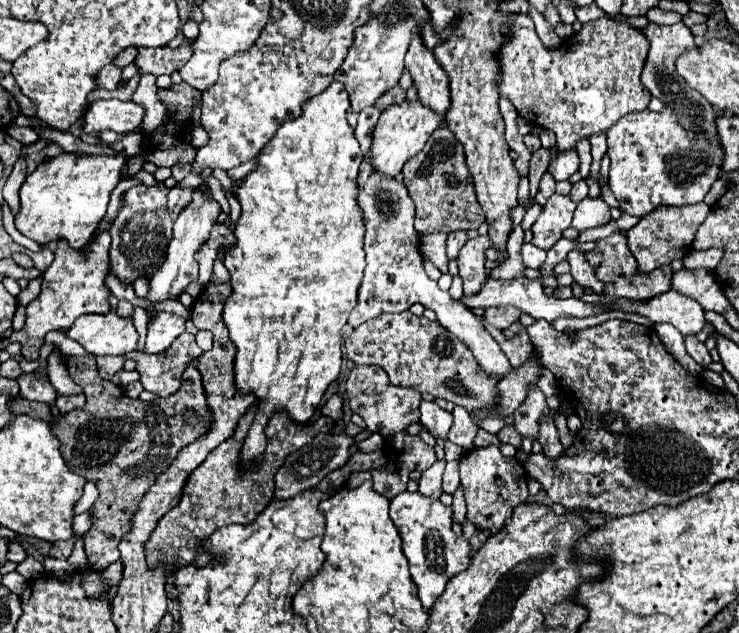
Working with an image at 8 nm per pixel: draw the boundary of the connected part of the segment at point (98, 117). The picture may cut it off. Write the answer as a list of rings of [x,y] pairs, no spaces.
[[[96,100],[88,104],[88,112],[84,112],[84,130],[102,132],[114,130],[118,134],[134,132],[142,124],[144,108],[134,102],[120,102],[120,100]]]

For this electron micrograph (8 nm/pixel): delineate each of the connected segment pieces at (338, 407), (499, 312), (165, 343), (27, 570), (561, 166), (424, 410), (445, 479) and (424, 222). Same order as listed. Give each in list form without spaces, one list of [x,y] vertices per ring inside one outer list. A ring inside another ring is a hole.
[[[334,394],[332,398],[328,398],[328,402],[322,406],[322,414],[330,416],[334,420],[342,418],[342,398],[340,398],[340,394]]]
[[[494,306],[494,308],[486,308],[486,316],[484,320],[494,324],[500,330],[506,330],[508,326],[512,326],[518,318],[520,318],[520,310],[516,308],[508,308],[508,306]]]
[[[158,312],[154,320],[148,324],[148,336],[146,336],[146,352],[148,354],[160,354],[170,348],[170,344],[186,330],[186,320],[182,316],[170,314],[170,312]]]
[[[28,556],[22,564],[18,564],[18,566],[16,566],[16,572],[18,572],[18,574],[22,574],[22,576],[30,582],[30,580],[40,578],[40,576],[44,574],[44,568],[42,568],[42,564],[40,564],[36,558]]]
[[[570,148],[568,152],[556,154],[556,158],[550,162],[548,172],[554,176],[554,180],[568,180],[574,172],[578,172],[578,154],[576,148]]]
[[[420,402],[420,422],[432,432],[432,436],[440,436],[442,440],[446,440],[446,434],[452,426],[452,414],[436,408],[434,402]]]
[[[446,462],[446,470],[442,476],[442,490],[448,494],[454,494],[454,490],[460,484],[460,476],[458,476],[458,462]]]
[[[444,126],[438,128],[426,142],[420,154],[410,158],[404,168],[404,186],[408,188],[410,198],[416,204],[416,230],[420,234],[444,232],[450,234],[454,230],[478,230],[478,226],[486,220],[484,210],[480,208],[472,176],[466,168],[464,148],[452,132]]]

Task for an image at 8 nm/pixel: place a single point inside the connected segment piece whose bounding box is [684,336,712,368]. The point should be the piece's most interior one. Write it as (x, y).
(694, 347)

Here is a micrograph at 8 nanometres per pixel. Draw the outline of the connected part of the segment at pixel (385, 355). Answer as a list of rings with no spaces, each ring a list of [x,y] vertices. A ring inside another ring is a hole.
[[[400,312],[392,316],[376,316],[376,320],[368,320],[356,326],[354,332],[346,338],[344,346],[346,346],[348,360],[352,360],[354,364],[376,364],[388,374],[388,378],[396,386],[408,386],[418,392],[430,392],[434,398],[444,398],[448,402],[454,402],[456,406],[466,408],[472,422],[490,434],[498,434],[504,426],[512,426],[512,416],[502,418],[502,416],[496,416],[494,412],[496,410],[496,384],[498,384],[496,376],[488,376],[478,366],[472,352],[468,352],[468,346],[460,344],[460,340],[456,340],[456,336],[452,336],[438,322],[426,320],[424,316],[414,316],[410,312]],[[478,412],[486,412],[486,416],[476,418]]]

